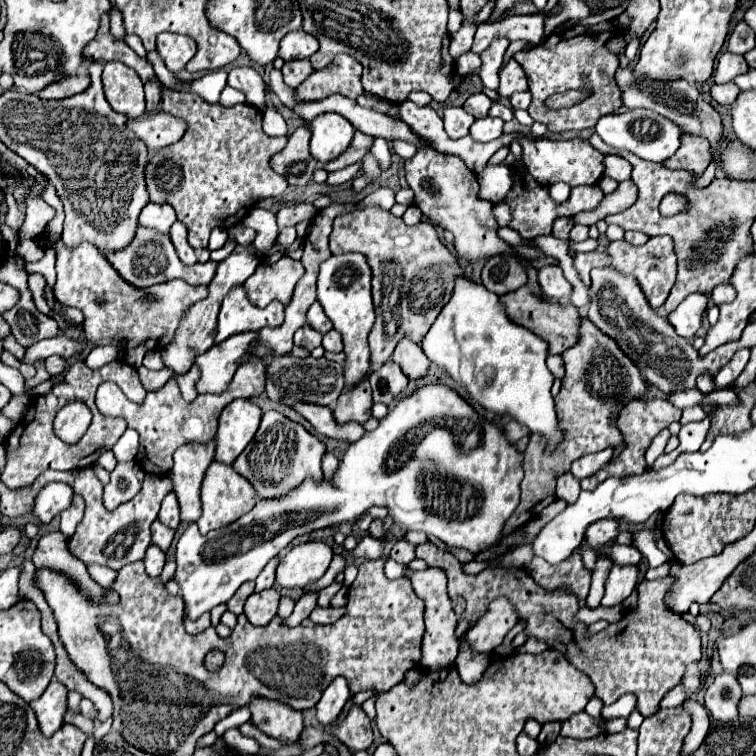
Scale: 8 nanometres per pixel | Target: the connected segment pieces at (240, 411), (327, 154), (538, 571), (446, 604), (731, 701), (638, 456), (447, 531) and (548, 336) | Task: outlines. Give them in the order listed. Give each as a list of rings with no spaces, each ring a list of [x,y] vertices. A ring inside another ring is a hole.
[[[234,400],[228,404],[218,420],[214,460],[232,464],[256,434],[260,418],[262,410],[252,400]]]
[[[320,114],[310,122],[310,154],[326,164],[348,150],[354,138],[354,126],[340,114]]]
[[[574,550],[570,558],[566,558],[562,564],[556,564],[556,566],[548,564],[542,558],[534,558],[528,566],[528,572],[544,588],[570,586],[572,592],[576,592],[580,600],[584,600],[588,596],[590,570],[584,566],[578,550]]]
[[[428,568],[424,572],[408,570],[406,576],[412,580],[416,594],[426,602],[426,632],[422,638],[422,668],[424,672],[436,672],[442,666],[452,666],[458,656],[458,638],[454,634],[456,628],[456,614],[446,594],[446,572],[440,568]]]
[[[722,672],[712,678],[706,688],[704,706],[718,722],[732,722],[738,718],[738,702],[742,698],[742,688],[736,676]]]
[[[632,400],[632,404],[628,404],[628,408],[624,408],[624,412],[620,412],[620,430],[624,432],[624,448],[622,452],[608,462],[600,472],[596,472],[590,478],[582,480],[582,490],[594,490],[598,488],[608,476],[638,476],[646,472],[646,460],[644,460],[644,452],[650,446],[652,438],[672,424],[678,422],[682,416],[682,410],[678,410],[674,404],[670,404],[668,400]]]
[[[440,384],[422,386],[414,394],[402,398],[394,410],[390,410],[380,420],[376,430],[366,432],[364,438],[350,444],[332,482],[322,480],[320,484],[314,484],[312,480],[306,480],[306,484],[296,488],[296,492],[290,492],[280,500],[260,500],[234,524],[212,530],[206,536],[198,532],[196,524],[190,524],[176,546],[178,568],[174,576],[182,590],[186,618],[198,620],[204,612],[210,612],[214,606],[228,602],[244,582],[256,580],[264,566],[274,556],[278,556],[296,536],[346,520],[354,522],[372,504],[386,506],[394,518],[394,524],[402,530],[432,534],[448,546],[466,548],[472,554],[488,550],[494,542],[498,542],[498,538],[502,538],[504,524],[520,502],[522,476],[522,454],[504,438],[500,428],[480,418],[474,408],[466,404],[454,390]]]
[[[522,286],[522,288],[502,296],[502,302],[506,306],[508,316],[516,324],[528,328],[530,332],[540,336],[544,342],[548,342],[548,352],[550,354],[562,354],[566,348],[570,348],[576,342],[576,336],[579,334],[580,311],[571,303],[566,305],[544,304],[542,300],[538,300],[538,296],[534,296],[530,286]]]

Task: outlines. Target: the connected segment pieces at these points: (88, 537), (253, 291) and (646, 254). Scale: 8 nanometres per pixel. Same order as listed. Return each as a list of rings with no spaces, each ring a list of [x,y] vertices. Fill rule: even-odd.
[[[92,468],[80,470],[72,488],[76,494],[80,494],[86,500],[86,514],[84,514],[84,520],[78,524],[76,532],[68,538],[70,554],[76,556],[78,560],[82,560],[84,564],[100,564],[100,566],[108,566],[114,570],[118,570],[130,562],[142,560],[146,548],[150,546],[150,524],[158,518],[160,502],[172,490],[172,480],[168,476],[146,474],[142,490],[132,500],[120,504],[116,510],[104,508],[104,502],[102,502],[104,486],[94,476]],[[116,546],[122,548],[120,558],[114,556]]]
[[[286,254],[274,264],[268,264],[266,258],[262,258],[256,274],[252,276],[254,278],[248,278],[244,282],[246,296],[252,304],[266,306],[272,300],[288,304],[288,300],[292,300],[298,280],[304,276],[304,266]]]
[[[654,236],[640,248],[630,246],[624,240],[608,242],[606,252],[612,260],[610,262],[612,268],[616,268],[620,274],[632,274],[638,280],[652,308],[660,308],[666,302],[668,292],[674,286],[674,278],[676,278],[676,254],[674,254],[674,242],[670,236]]]

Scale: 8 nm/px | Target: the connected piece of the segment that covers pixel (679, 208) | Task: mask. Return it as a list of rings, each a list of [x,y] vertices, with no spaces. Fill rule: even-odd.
[[[668,194],[660,203],[659,210],[663,216],[676,216],[688,208],[687,200],[682,194]]]

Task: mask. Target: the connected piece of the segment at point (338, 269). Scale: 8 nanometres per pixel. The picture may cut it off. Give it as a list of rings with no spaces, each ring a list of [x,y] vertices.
[[[348,252],[340,256],[328,258],[320,264],[318,276],[318,302],[322,304],[326,316],[332,320],[334,328],[342,334],[344,354],[346,354],[346,386],[354,386],[362,380],[362,376],[370,370],[370,350],[368,350],[368,334],[374,324],[374,306],[370,292],[372,272],[366,258],[360,252]]]

